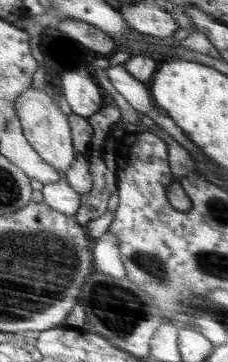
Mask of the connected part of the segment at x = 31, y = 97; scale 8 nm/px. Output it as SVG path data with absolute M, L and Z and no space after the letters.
M32 84L30 89L18 100L18 111L22 118L27 138L31 144L43 155L47 162L67 174L74 168L78 150L74 143L70 115L65 114L58 105L50 90L39 90Z

